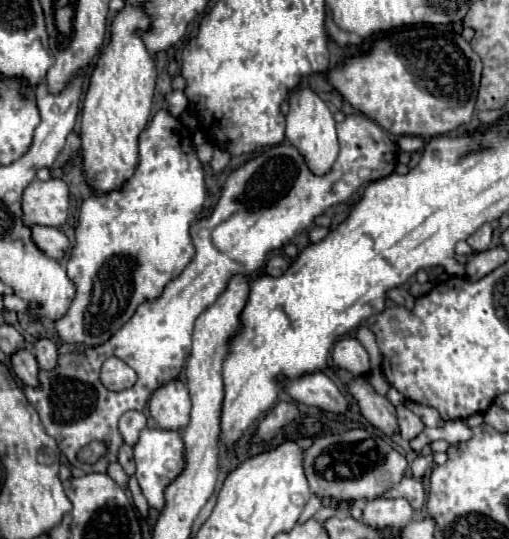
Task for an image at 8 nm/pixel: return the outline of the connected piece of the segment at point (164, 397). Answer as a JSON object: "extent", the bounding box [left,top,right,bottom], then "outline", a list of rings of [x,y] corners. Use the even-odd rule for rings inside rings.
{"extent":[149,380,191,430],"outline":[[[169,380],[161,384],[149,400],[149,414],[165,430],[185,428],[189,422],[189,412],[191,400],[187,386],[181,380]]]}

